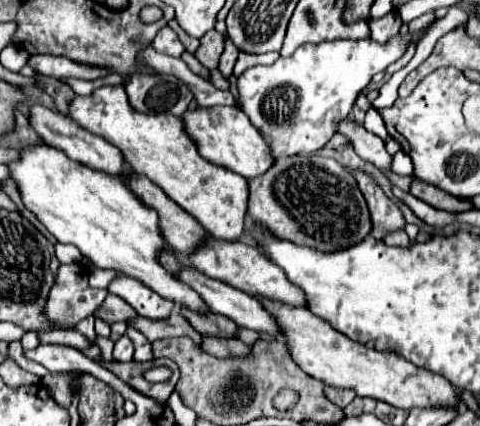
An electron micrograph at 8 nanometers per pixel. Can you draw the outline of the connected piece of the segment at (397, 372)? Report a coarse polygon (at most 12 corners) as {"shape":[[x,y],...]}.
{"shape":[[255,298],[295,364],[403,410],[457,404],[455,386],[353,342],[307,308]]}

